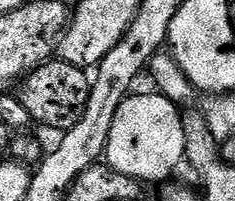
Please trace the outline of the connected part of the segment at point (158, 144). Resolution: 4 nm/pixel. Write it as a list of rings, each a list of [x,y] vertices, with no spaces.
[[[132,93],[123,100],[121,109],[117,109],[117,117],[113,117],[105,162],[108,167],[117,169],[117,173],[125,173],[125,177],[133,177],[140,184],[161,185],[172,178],[171,143],[179,145],[182,141],[183,116],[176,103],[158,93]]]

